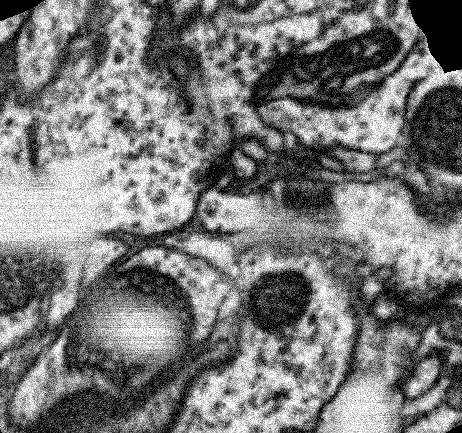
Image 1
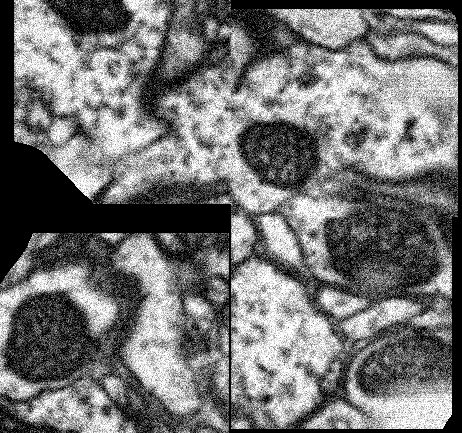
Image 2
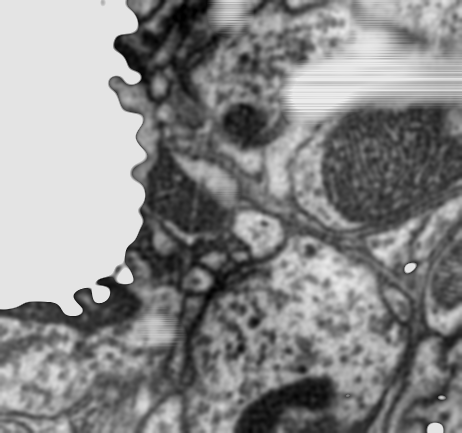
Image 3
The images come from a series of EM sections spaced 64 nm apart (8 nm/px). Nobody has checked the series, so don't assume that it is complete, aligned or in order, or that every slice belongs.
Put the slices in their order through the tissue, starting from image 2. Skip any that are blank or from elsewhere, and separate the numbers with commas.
2, 1, 3

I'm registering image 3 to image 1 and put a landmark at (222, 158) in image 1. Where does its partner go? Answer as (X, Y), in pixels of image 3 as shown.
(233, 279)

